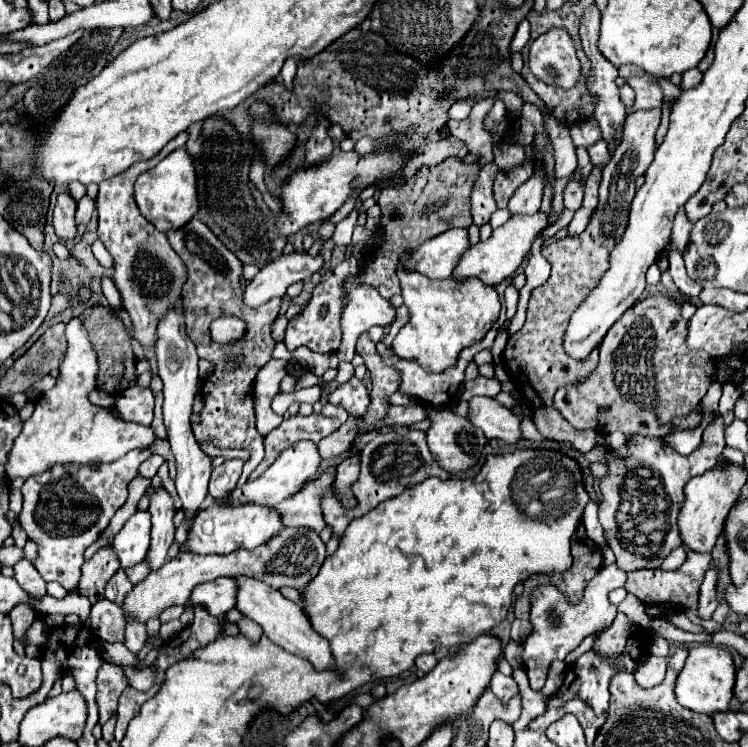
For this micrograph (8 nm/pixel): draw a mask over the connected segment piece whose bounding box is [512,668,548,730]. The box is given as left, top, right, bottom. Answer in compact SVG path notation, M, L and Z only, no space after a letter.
M514 668L512 678L516 680L520 694L522 694L522 714L520 718L512 724L514 730L524 730L534 718L542 716L546 710L546 698L542 692L534 692L528 684L526 684L526 672L522 668Z

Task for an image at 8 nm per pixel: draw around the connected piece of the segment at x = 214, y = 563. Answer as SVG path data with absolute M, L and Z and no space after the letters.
M282 528L280 534L272 536L268 542L260 544L250 552L244 548L226 556L192 556L190 552L180 552L174 560L166 562L160 570L150 572L140 584L136 584L134 590L128 594L128 600L124 600L122 610L126 616L136 616L140 622L146 622L152 616L160 616L162 610L174 604L186 604L188 596L192 594L192 588L204 582L212 582L220 576L244 574L266 582L272 588L290 586L302 590L318 574L324 558L324 544L318 532L310 528Z

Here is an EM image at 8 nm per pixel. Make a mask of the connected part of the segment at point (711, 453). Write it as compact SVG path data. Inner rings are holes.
M718 416L702 436L702 444L690 456L680 456L674 448L666 446L662 438L646 438L632 434L630 436L630 456L622 456L620 450L608 452L608 474L600 480L602 500L598 506L598 518L604 528L604 538L616 556L618 568L624 572L642 570L642 568L658 568L662 560L680 546L678 534L678 512L684 502L684 484L694 476L704 474L708 468L716 466L716 458L722 454L724 442L724 426ZM622 502L630 504L626 520L616 520L620 514ZM636 536L646 536L646 544L636 544Z

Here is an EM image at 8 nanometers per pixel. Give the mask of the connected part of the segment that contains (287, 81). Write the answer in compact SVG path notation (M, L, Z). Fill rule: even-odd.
M290 57L284 62L282 70L280 72L280 81L287 87L288 89L293 88L293 80L295 78L297 71L297 60Z

